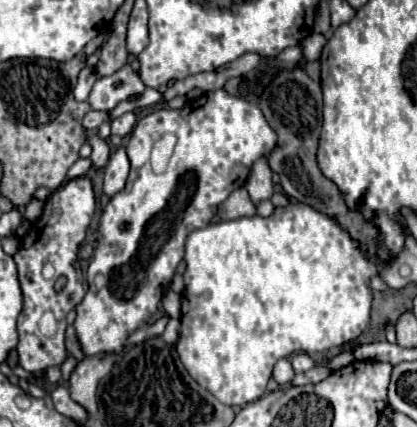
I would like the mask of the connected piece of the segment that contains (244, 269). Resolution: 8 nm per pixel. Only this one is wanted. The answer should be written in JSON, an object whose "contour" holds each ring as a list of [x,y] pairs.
{"contour":[[[291,203],[289,207],[277,207],[271,217],[243,217],[235,221],[221,221],[211,223],[205,229],[193,231],[187,237],[185,243],[185,263],[187,269],[183,273],[185,279],[185,291],[183,291],[183,305],[181,305],[181,331],[179,339],[175,343],[175,349],[179,351],[179,359],[183,359],[183,367],[189,371],[189,375],[211,395],[215,395],[223,405],[229,407],[243,407],[245,403],[257,401],[267,387],[267,381],[271,377],[273,365],[281,357],[291,357],[293,353],[323,353],[333,347],[341,347],[349,341],[355,341],[365,327],[369,325],[369,313],[371,313],[371,289],[369,289],[369,277],[379,275],[379,267],[371,263],[359,249],[357,241],[349,237],[337,223],[333,223],[327,215],[311,209],[303,203]]]}

